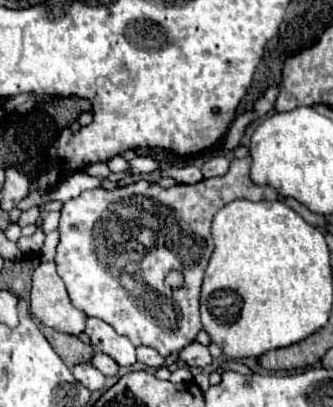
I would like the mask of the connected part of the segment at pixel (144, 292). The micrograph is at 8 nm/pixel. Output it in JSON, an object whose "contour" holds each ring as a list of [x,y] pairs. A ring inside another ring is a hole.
{"contour":[[[234,158],[230,162],[228,174],[220,178],[206,178],[194,186],[176,184],[172,188],[162,188],[154,182],[134,182],[116,190],[86,190],[80,196],[64,202],[60,216],[60,242],[56,246],[56,268],[58,276],[64,280],[72,304],[82,310],[86,316],[96,316],[108,322],[118,334],[126,336],[134,346],[150,346],[162,356],[180,352],[184,346],[194,342],[200,326],[200,286],[208,258],[212,254],[210,222],[214,214],[228,202],[236,198],[248,200],[276,200],[278,192],[272,186],[258,186],[250,180],[252,158],[242,160]],[[152,216],[152,232],[148,232],[148,252],[144,244],[138,242],[136,230],[142,226],[142,220]],[[170,268],[184,272],[186,280],[182,288],[164,292],[164,274]]]}

